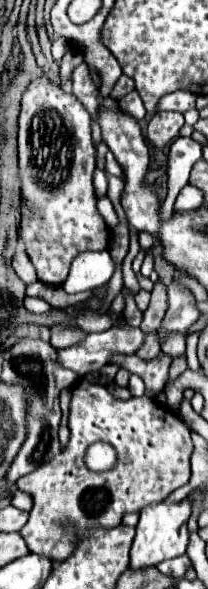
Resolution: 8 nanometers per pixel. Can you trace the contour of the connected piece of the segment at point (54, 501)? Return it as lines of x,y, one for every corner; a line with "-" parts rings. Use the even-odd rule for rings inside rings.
78,380
72,388
72,404
70,404
70,442
68,446
54,456
48,464
36,468
28,476
22,476
16,486
22,492
28,492
34,498
34,508
30,512
28,522
20,530
20,536
26,540
28,550
34,554
44,554
54,562
66,560
76,546
74,530
68,524
74,524
80,530
90,526
114,528
122,522
126,512
138,512
140,508
164,500
176,488
184,486
190,480
190,454
192,440
188,426
178,418
178,414
166,404
156,404
154,398
130,398
118,400
114,398
104,384
92,384
88,380
-
94,442
108,442
116,450
116,464
106,472
92,472
86,462
86,450

